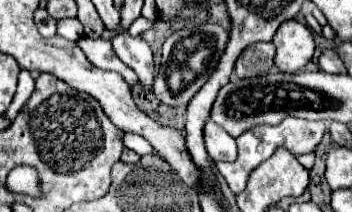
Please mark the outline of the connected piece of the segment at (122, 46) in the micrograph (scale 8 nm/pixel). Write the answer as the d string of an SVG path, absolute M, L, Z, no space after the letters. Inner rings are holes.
M126 30L112 40L112 46L118 58L138 74L138 80L142 88L146 90L146 94L152 94L154 62L152 62L150 46L140 36L132 38Z

